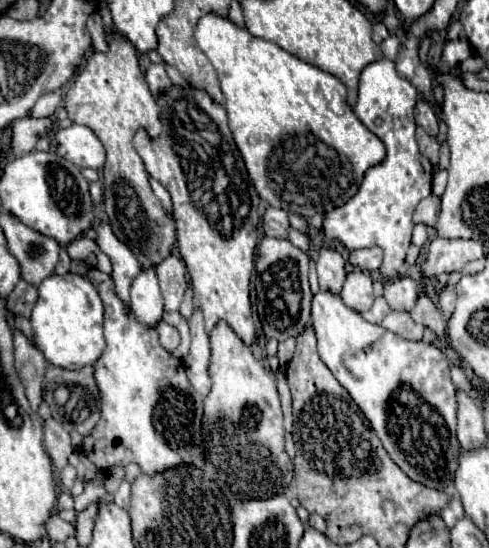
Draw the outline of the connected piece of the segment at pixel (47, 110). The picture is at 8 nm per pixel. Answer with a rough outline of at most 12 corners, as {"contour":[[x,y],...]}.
{"contour":[[61,91],[41,95],[31,117],[51,117],[61,103]]}

